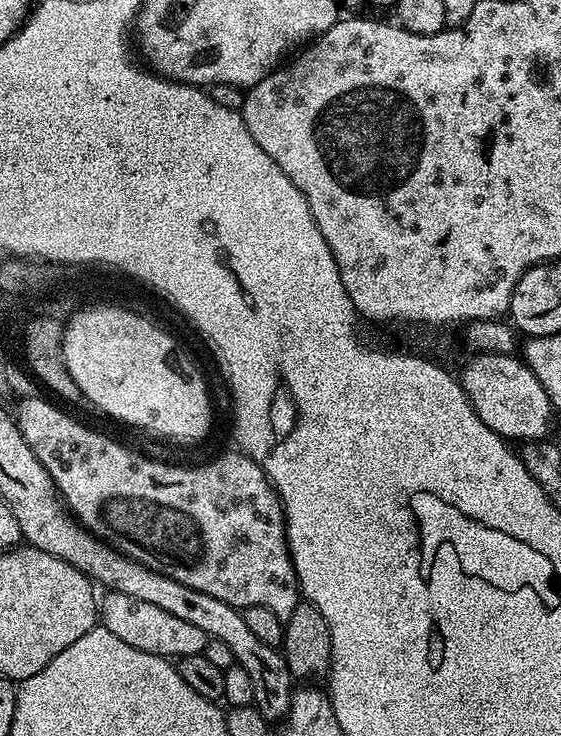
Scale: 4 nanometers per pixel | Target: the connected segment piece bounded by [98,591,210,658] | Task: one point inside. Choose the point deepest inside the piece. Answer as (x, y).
(148, 628)

